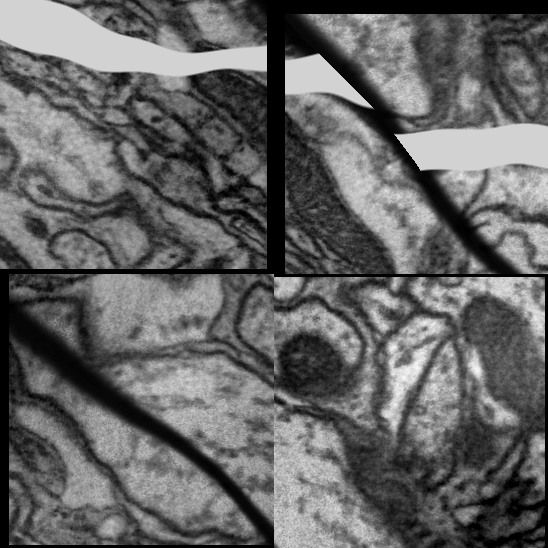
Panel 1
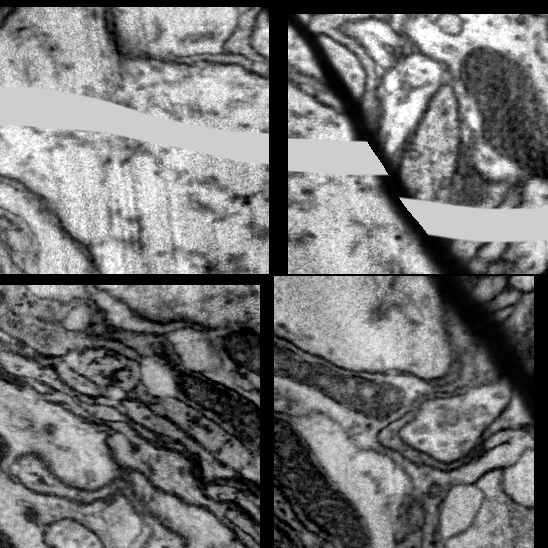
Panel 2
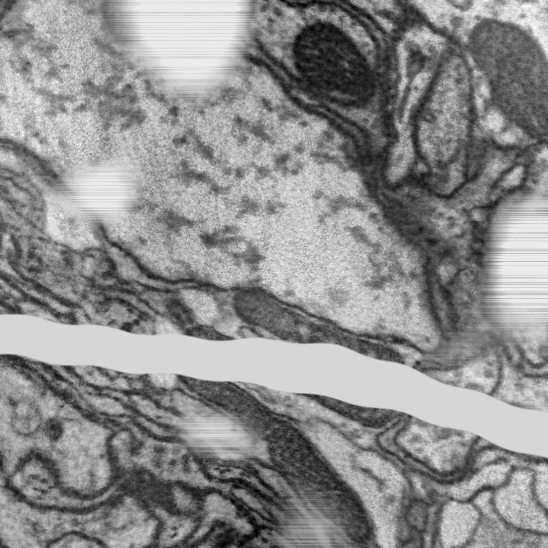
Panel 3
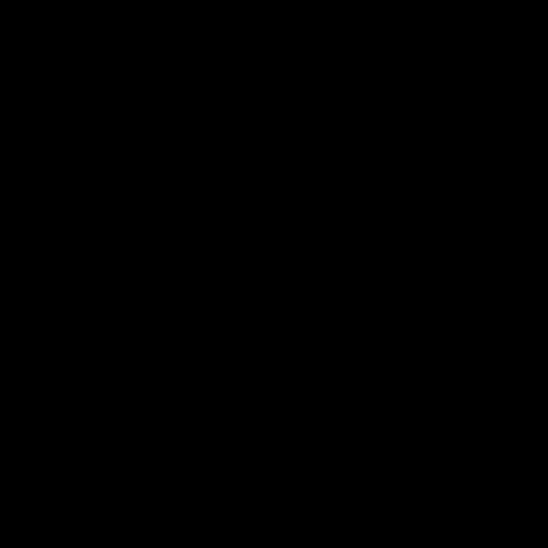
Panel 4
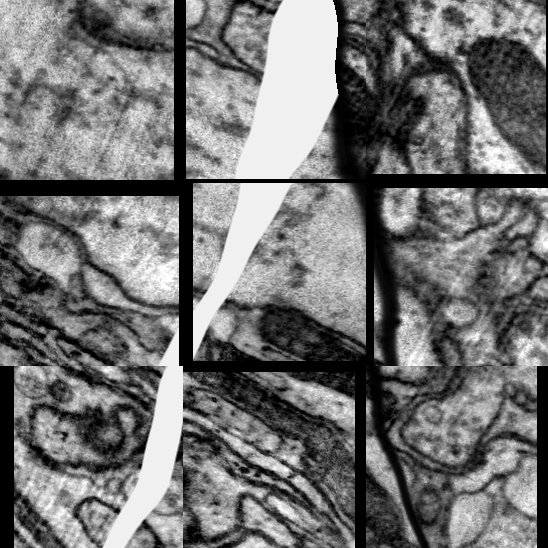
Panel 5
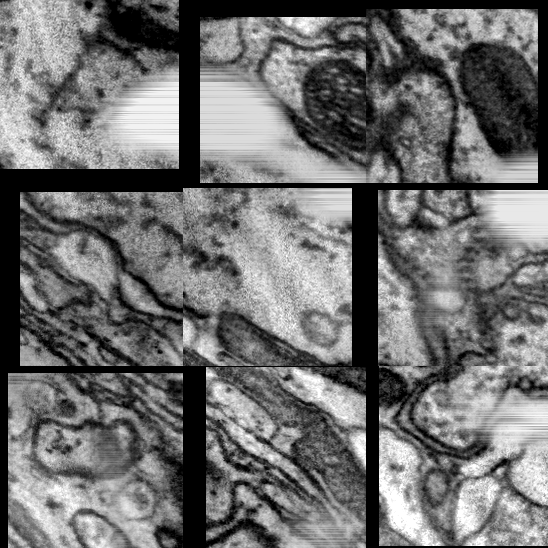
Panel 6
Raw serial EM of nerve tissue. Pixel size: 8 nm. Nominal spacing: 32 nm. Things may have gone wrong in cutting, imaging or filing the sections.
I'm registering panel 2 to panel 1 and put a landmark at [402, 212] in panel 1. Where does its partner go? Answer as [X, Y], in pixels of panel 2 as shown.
[378, 479]

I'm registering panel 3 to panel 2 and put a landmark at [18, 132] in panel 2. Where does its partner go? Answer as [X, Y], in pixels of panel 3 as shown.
[20, 94]

